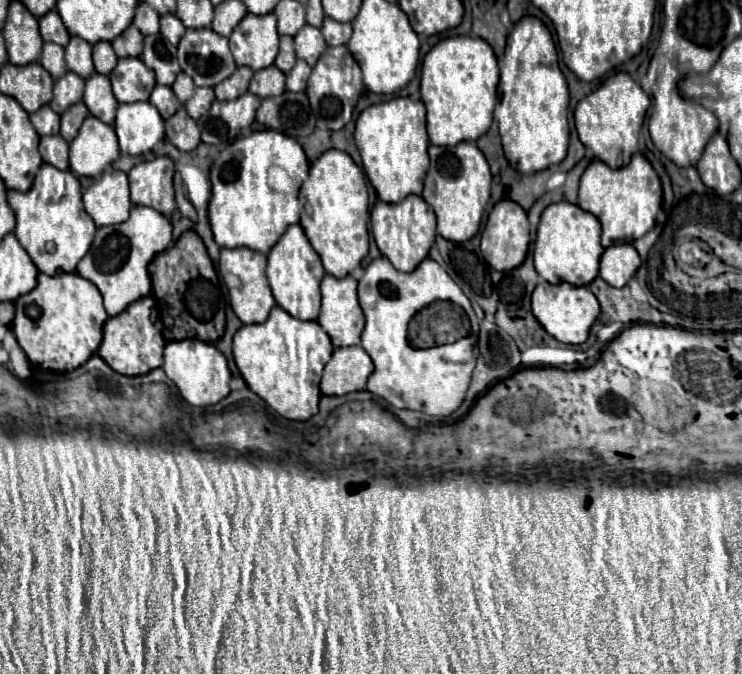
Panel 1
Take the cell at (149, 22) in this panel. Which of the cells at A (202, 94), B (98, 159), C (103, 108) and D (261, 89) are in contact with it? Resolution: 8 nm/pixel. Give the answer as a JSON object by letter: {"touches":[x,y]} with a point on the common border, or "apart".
{"A":"apart","B":"apart","C":"apart","D":"apart"}

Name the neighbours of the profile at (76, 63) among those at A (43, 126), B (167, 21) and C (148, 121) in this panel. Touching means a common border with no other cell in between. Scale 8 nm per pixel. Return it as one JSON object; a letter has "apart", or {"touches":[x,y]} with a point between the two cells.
{"A":"apart","B":"apart","C":"apart"}

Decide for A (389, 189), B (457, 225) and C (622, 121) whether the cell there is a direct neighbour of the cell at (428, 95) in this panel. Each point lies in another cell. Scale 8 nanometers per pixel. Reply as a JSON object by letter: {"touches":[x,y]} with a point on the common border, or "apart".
{"A":{"touches":[425,119]},"B":{"touches":[452,144]},"C":"apart"}

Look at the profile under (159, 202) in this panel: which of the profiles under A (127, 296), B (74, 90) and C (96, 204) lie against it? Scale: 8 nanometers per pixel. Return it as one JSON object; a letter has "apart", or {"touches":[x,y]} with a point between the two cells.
{"A":{"touches":[153,208]},"B":"apart","C":{"touches":[129,189]}}

